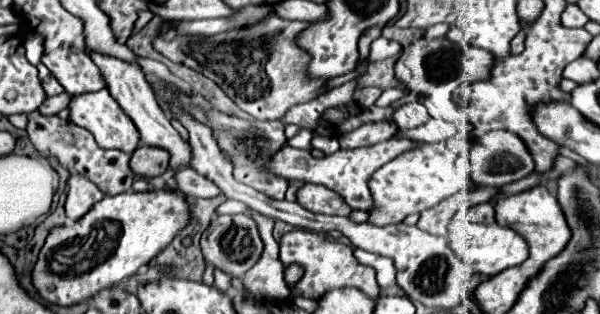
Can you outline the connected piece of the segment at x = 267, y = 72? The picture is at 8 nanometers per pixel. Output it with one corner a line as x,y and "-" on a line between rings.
270,16
252,30
230,30
216,36
176,36
172,42
166,42
162,32
168,30
170,24
164,24
154,40
154,46
172,62
184,64
214,80
244,112
258,120
276,120
282,118
294,104
308,102
324,92
324,82
304,82
298,74
300,70
296,70
304,54
292,46
292,38
296,38
304,26
304,22

